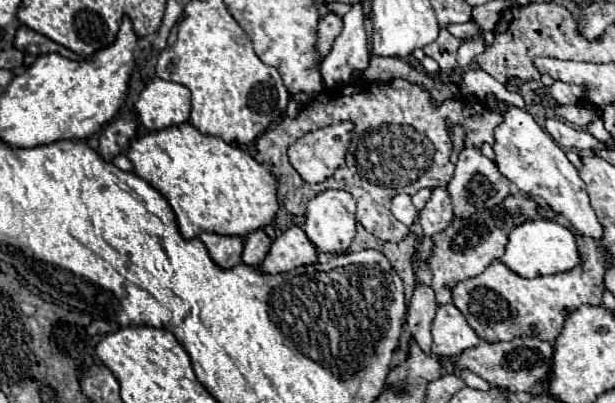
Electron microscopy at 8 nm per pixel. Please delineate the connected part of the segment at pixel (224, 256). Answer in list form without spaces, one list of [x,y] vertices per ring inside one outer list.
[[[201,233],[199,239],[209,251],[209,257],[225,271],[241,263],[243,237],[223,237],[217,233]]]

